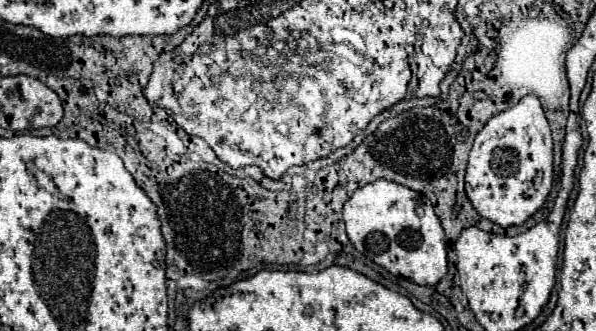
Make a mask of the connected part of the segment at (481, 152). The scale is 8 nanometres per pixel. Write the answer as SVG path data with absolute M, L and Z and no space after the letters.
M526 95L514 107L494 115L476 135L466 167L466 195L474 209L500 227L522 225L550 193L552 145L552 131L538 97Z

